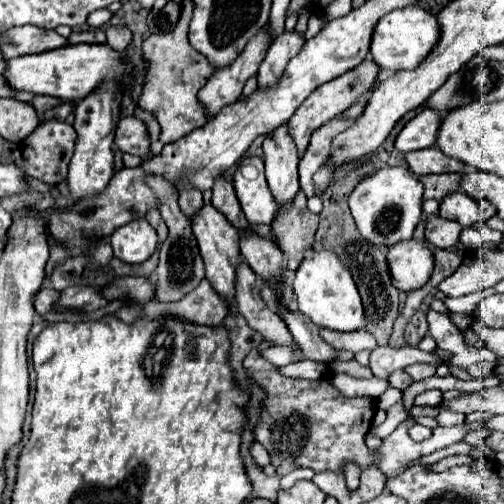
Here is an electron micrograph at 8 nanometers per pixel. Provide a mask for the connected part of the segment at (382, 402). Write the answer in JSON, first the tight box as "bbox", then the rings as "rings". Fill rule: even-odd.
{"bbox":[377,387,401,410],"rings":[[[389,387],[385,393],[383,393],[377,399],[377,408],[382,410],[388,410],[389,407],[394,405],[401,398],[401,392],[393,387]]]}

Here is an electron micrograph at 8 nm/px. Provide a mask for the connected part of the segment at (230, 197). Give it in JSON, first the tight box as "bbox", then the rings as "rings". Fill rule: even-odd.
{"bbox":[211,176,249,230],"rings":[[[219,176],[219,180],[215,180],[211,192],[213,192],[213,198],[211,198],[213,206],[215,206],[219,212],[223,212],[223,214],[227,216],[227,220],[229,220],[237,230],[247,230],[247,228],[249,228],[249,222],[247,222],[247,218],[243,216],[243,210],[241,210],[241,204],[239,204],[237,196],[235,196],[233,184],[227,182],[223,176]]]}

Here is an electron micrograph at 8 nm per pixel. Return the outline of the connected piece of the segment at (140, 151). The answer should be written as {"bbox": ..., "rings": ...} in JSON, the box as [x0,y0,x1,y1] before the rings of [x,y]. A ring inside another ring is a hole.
{"bbox":[115,116,149,158],"rings":[[[125,116],[119,120],[117,132],[115,132],[115,146],[121,152],[129,152],[141,158],[149,158],[149,132],[143,120],[135,116]]]}

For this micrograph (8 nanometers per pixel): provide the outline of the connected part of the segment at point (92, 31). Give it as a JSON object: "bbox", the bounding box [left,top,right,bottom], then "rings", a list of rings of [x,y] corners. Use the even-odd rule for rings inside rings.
{"bbox":[67,28,105,44],"rings":[[[89,28],[89,30],[79,30],[79,32],[71,32],[71,36],[67,38],[69,44],[79,44],[79,42],[87,42],[87,44],[105,44],[105,32],[101,28]]]}

